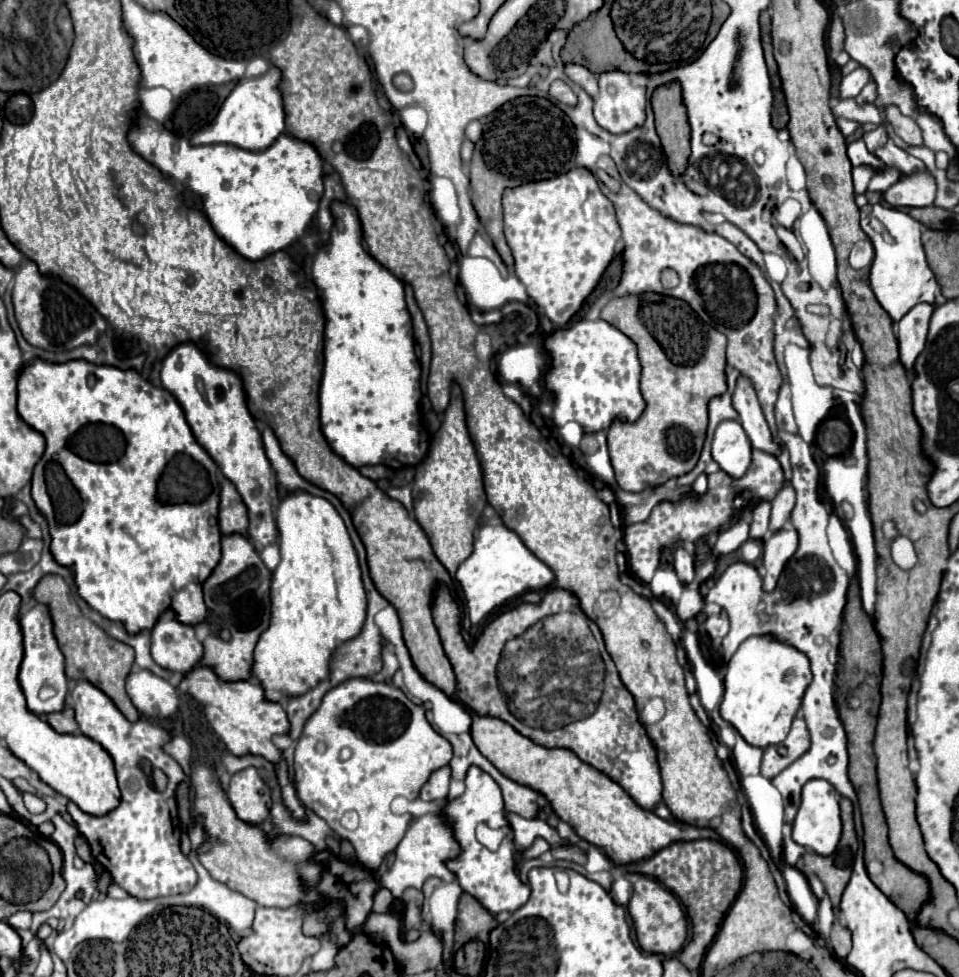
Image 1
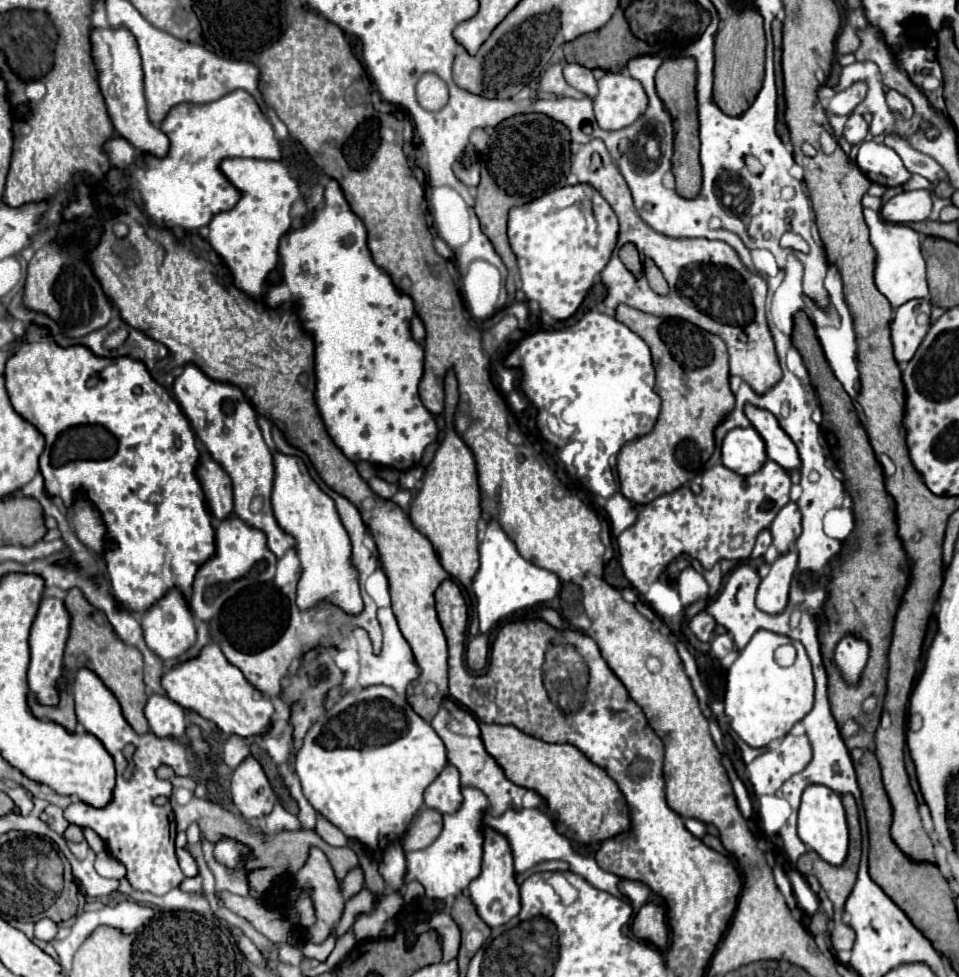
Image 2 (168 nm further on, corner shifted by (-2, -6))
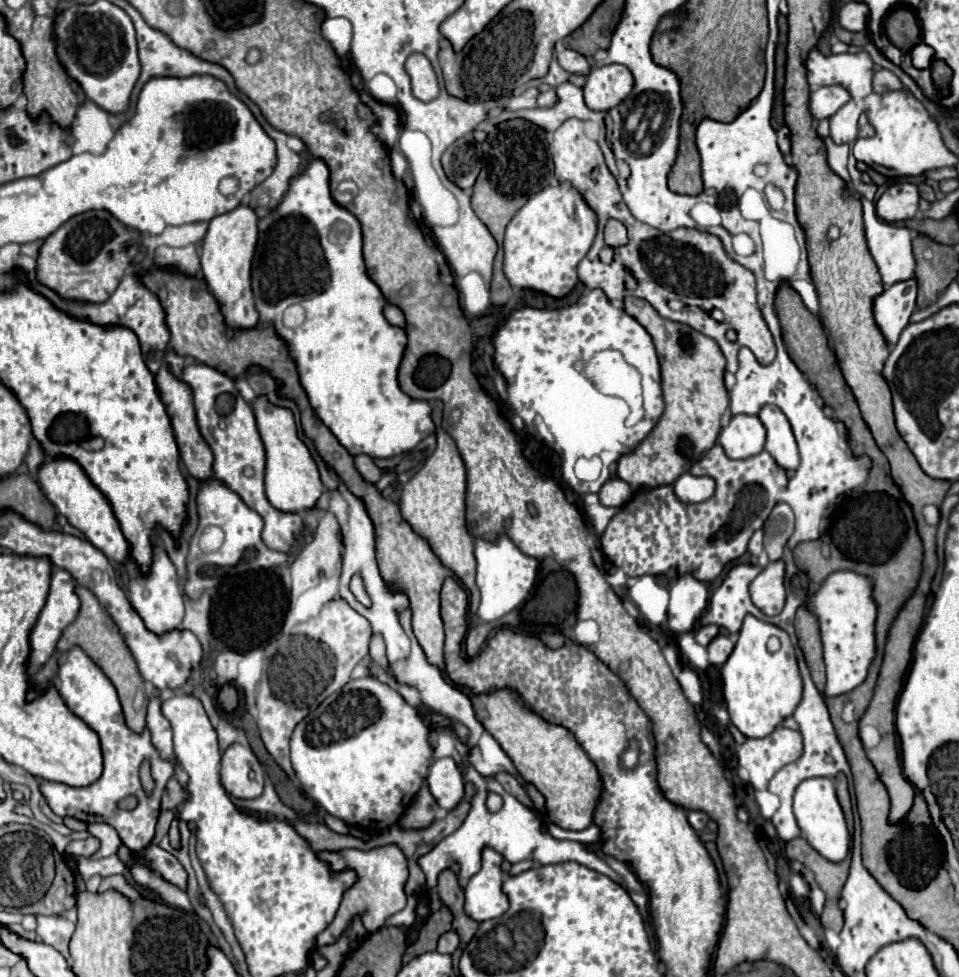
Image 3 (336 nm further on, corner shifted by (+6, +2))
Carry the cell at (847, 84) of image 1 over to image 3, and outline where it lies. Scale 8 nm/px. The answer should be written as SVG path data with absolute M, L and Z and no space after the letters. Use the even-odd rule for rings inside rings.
M823 86L811 92L809 108L817 120L831 118L847 100L849 92L843 86Z

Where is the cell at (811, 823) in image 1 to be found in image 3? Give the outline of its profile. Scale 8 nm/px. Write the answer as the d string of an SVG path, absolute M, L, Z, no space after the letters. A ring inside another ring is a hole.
M807 778L803 780L793 798L793 814L801 828L803 838L827 860L841 862L849 854L849 832L845 826L845 818L841 806L835 796L833 778Z

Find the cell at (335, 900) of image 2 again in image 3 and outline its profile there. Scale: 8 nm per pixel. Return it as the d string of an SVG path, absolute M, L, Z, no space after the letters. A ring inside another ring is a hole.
M387 844L387 846L377 846L371 850L339 850L339 852L317 852L317 858L321 862L325 862L329 866L331 872L343 872L343 870L353 870L357 874L355 884L343 892L343 900L341 906L333 918L333 922L317 936L317 946L323 944L331 944L335 942L341 932L349 926L349 922L353 920L355 914L363 914L363 924L367 928L367 932L375 932L379 930L385 920L403 910L405 908L405 892L403 892L403 884L407 878L407 858L401 852L399 846L395 844Z

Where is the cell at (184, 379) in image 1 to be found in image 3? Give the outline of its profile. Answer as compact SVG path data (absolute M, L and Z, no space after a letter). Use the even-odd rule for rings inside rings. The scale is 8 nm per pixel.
M189 364L183 368L181 382L185 382L191 392L193 392L193 404L197 412L197 424L201 430L201 436L213 450L215 462L213 462L213 472L215 478L225 484L229 490L233 490L251 510L255 510L263 522L263 542L277 552L289 552L293 542L295 542L295 532L303 528L303 520L299 514L283 514L277 512L269 500L265 498L265 488L263 488L263 470L265 470L265 450L261 436L257 432L253 408L241 398L235 382L205 366L205 364ZM251 468L253 474L247 476L245 470Z

